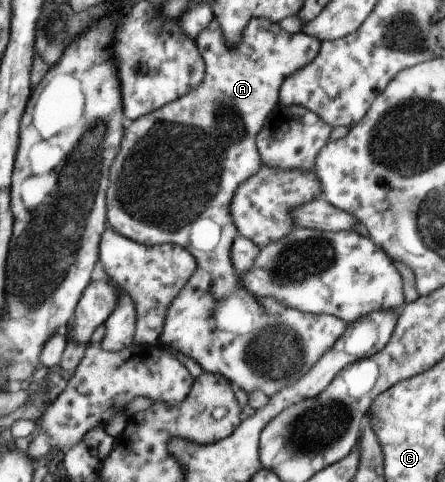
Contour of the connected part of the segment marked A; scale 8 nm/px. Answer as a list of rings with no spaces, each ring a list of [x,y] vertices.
[[[253,17],[250,18],[241,31],[240,40],[236,42],[234,49],[226,47],[226,40],[222,35],[222,30],[219,24],[213,18],[209,24],[194,38],[194,44],[198,48],[199,54],[203,60],[203,76],[201,82],[190,89],[190,91],[183,96],[177,98],[169,104],[159,107],[157,110],[148,112],[131,121],[129,126],[125,126],[123,134],[121,135],[120,147],[117,151],[116,157],[113,159],[112,165],[108,172],[108,187],[106,190],[106,224],[110,229],[133,242],[141,243],[145,246],[151,246],[161,243],[171,243],[185,248],[189,254],[194,258],[195,270],[191,274],[191,278],[187,280],[185,286],[177,293],[177,298],[174,298],[164,318],[164,325],[162,326],[158,341],[174,348],[177,352],[192,358],[194,362],[205,373],[213,373],[221,375],[230,382],[232,388],[241,388],[245,394],[259,391],[265,394],[267,398],[271,395],[277,394],[283,388],[294,385],[302,375],[314,365],[314,362],[323,356],[333,343],[344,334],[347,323],[333,315],[311,314],[295,310],[291,307],[283,307],[283,310],[275,316],[267,314],[262,304],[259,304],[256,298],[245,289],[240,283],[239,273],[233,268],[230,248],[238,234],[237,229],[233,226],[231,217],[229,216],[229,201],[233,196],[235,189],[239,186],[249,175],[257,172],[257,169],[262,165],[261,157],[256,149],[255,137],[262,129],[265,119],[268,117],[271,109],[278,105],[278,88],[284,81],[285,77],[303,68],[306,64],[311,62],[311,59],[317,54],[320,47],[320,41],[303,31],[298,33],[288,33],[279,28],[277,23],[272,23],[270,20],[264,18]]]

